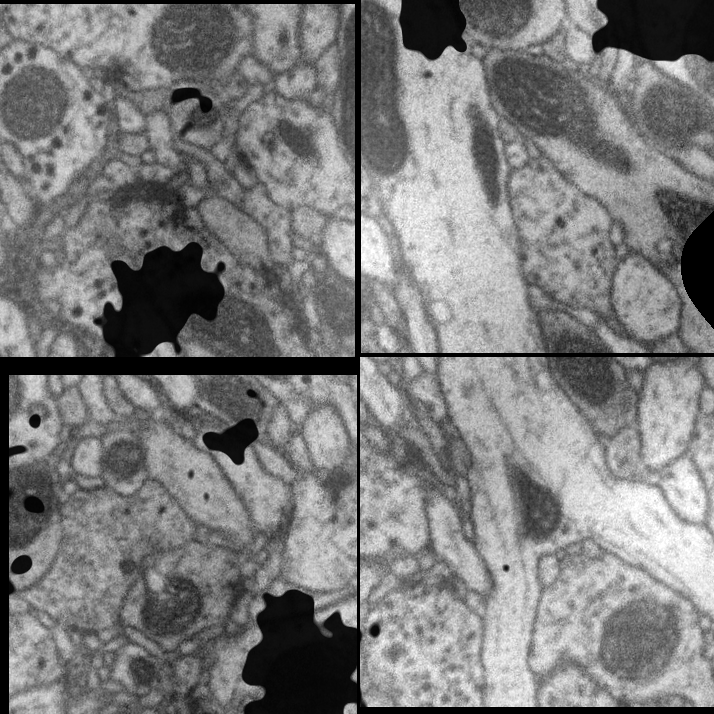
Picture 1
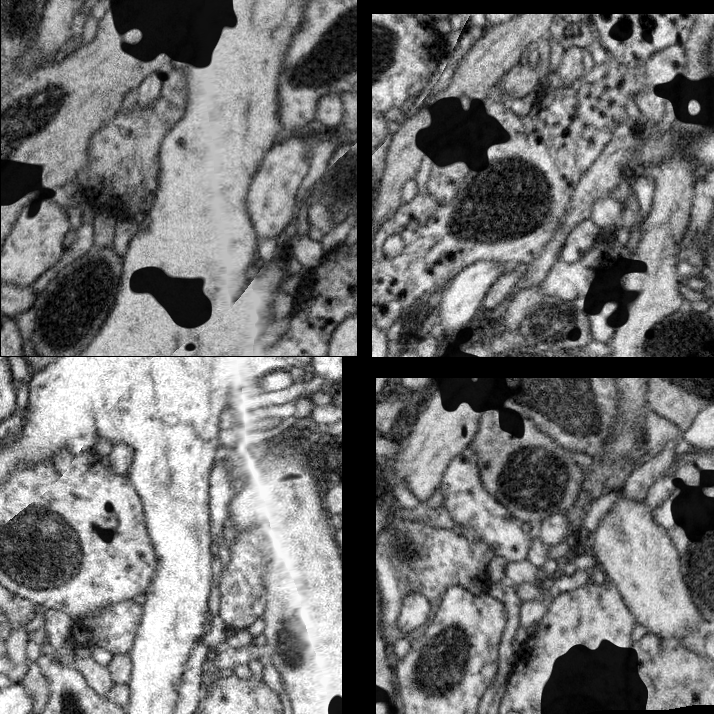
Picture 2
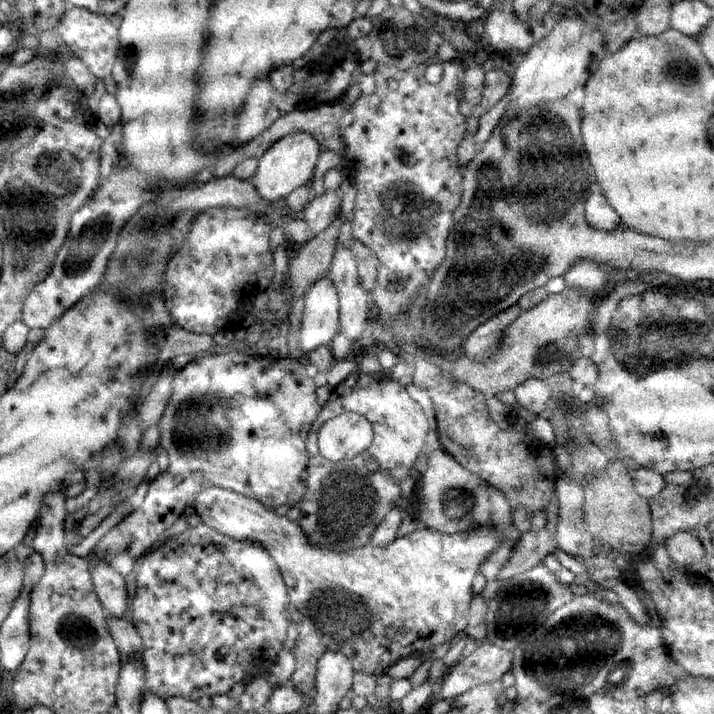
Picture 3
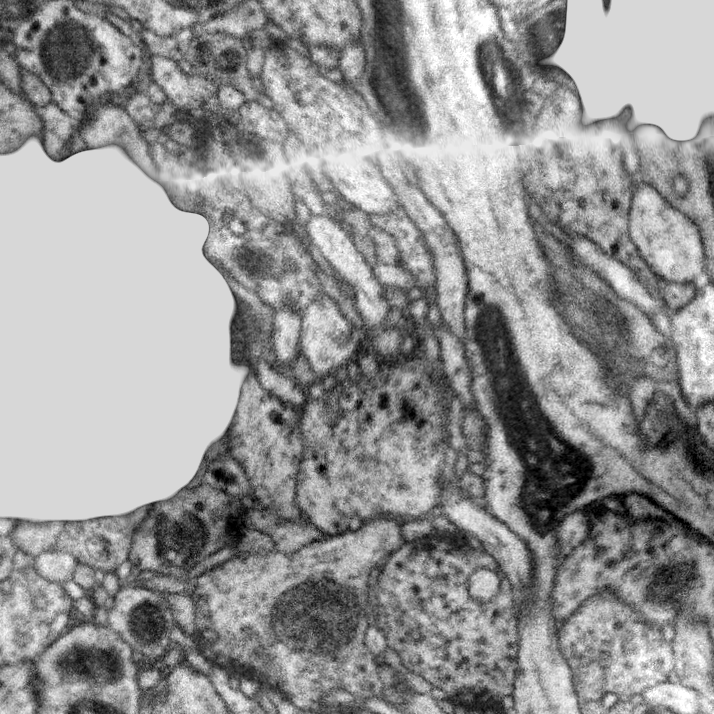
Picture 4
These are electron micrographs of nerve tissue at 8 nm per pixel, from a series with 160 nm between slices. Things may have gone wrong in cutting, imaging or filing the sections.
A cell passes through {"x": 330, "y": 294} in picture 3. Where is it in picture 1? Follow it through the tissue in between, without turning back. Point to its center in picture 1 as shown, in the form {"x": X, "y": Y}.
{"x": 325, "y": 434}

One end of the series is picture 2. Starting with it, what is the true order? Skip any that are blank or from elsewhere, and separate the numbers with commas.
2, 1, 4, 3

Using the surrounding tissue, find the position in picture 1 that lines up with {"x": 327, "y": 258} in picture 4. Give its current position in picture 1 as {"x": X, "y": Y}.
{"x": 303, "y": 327}

